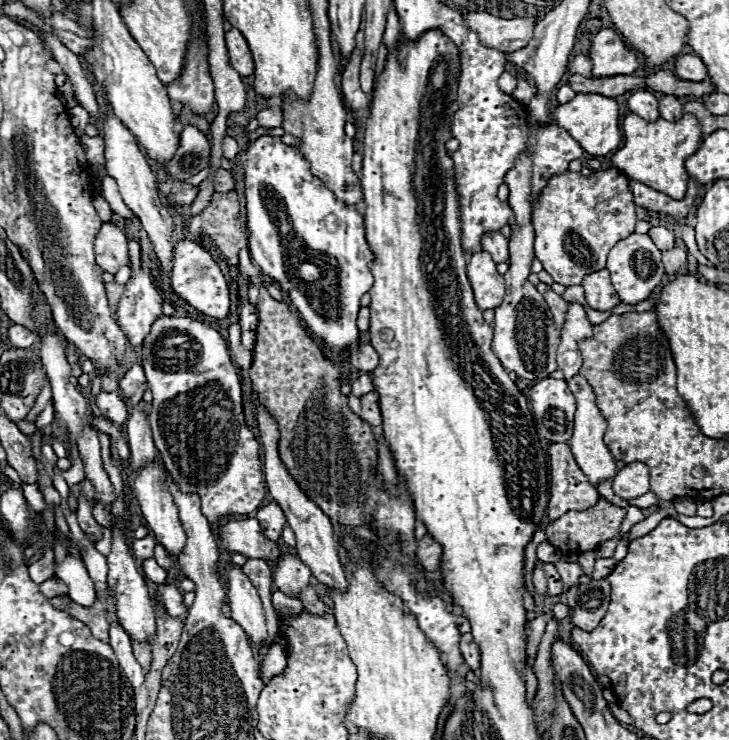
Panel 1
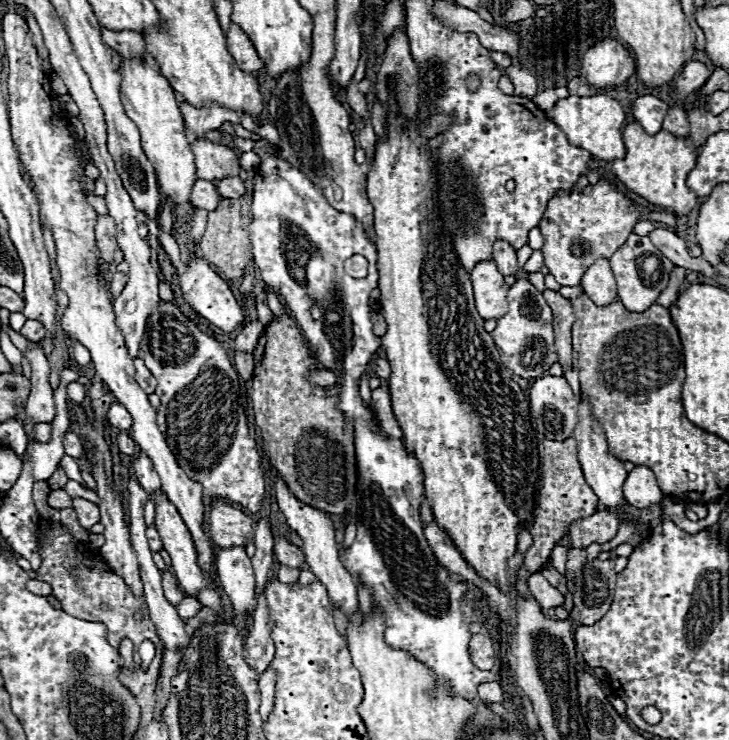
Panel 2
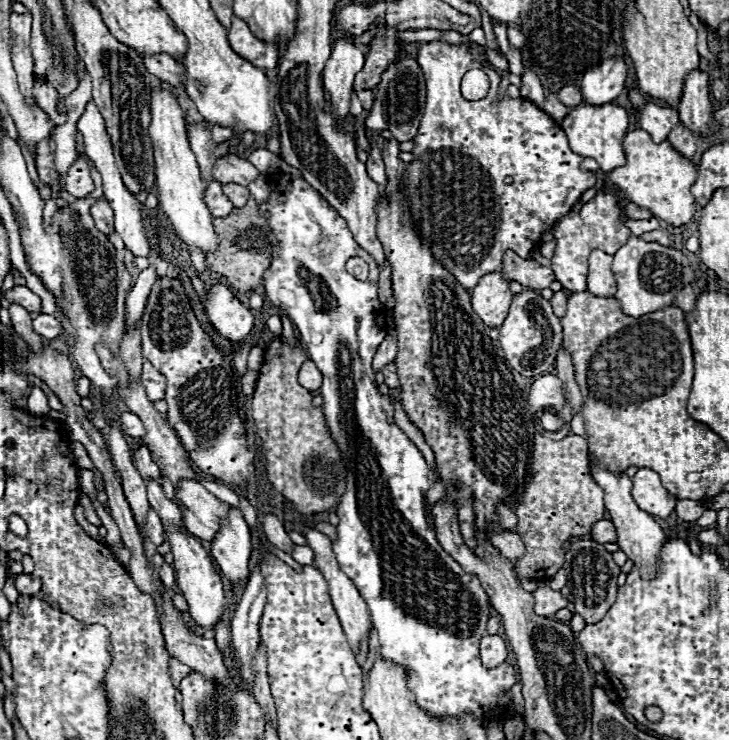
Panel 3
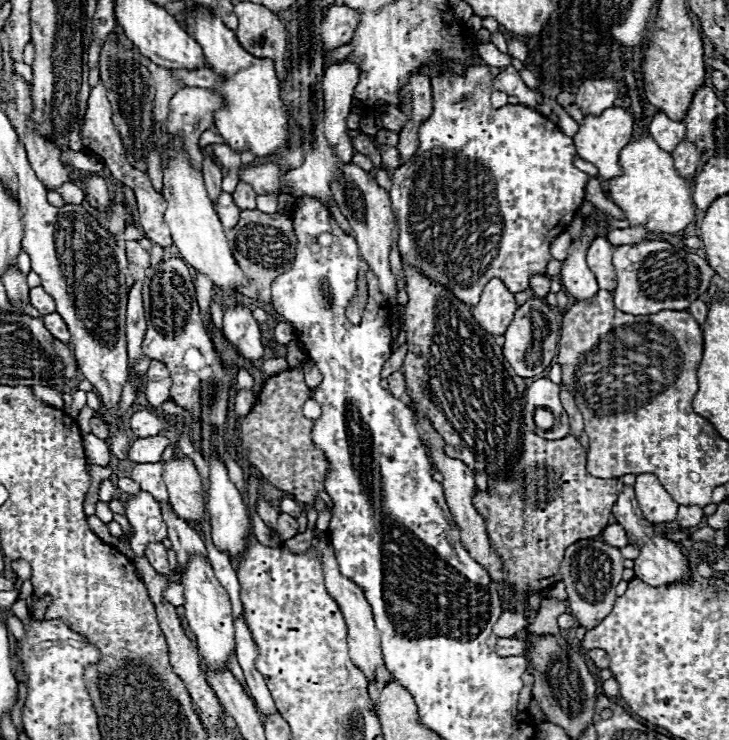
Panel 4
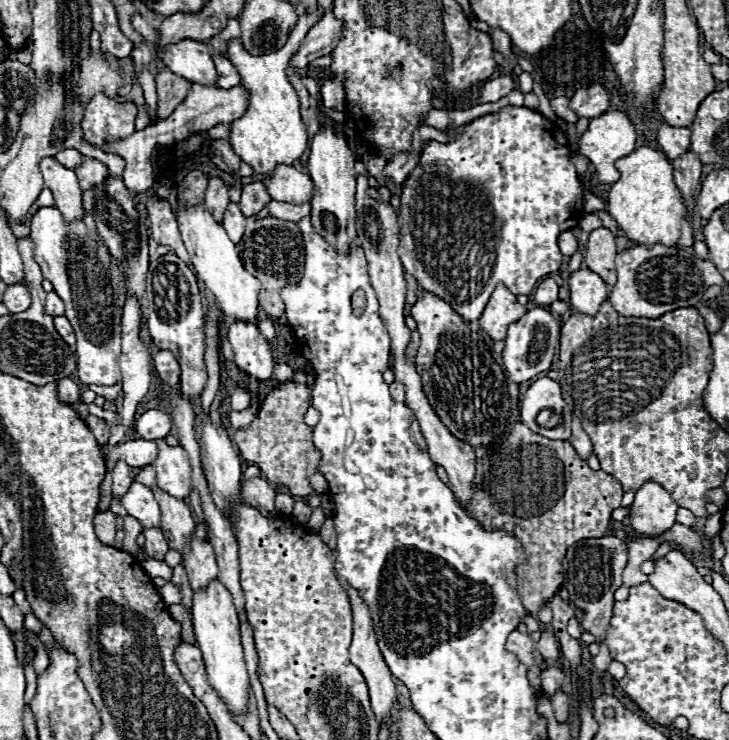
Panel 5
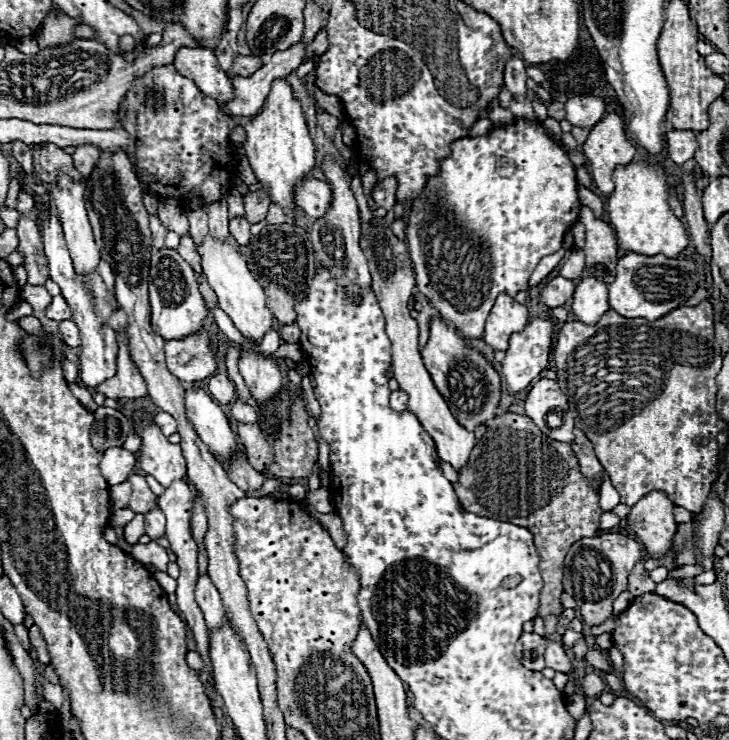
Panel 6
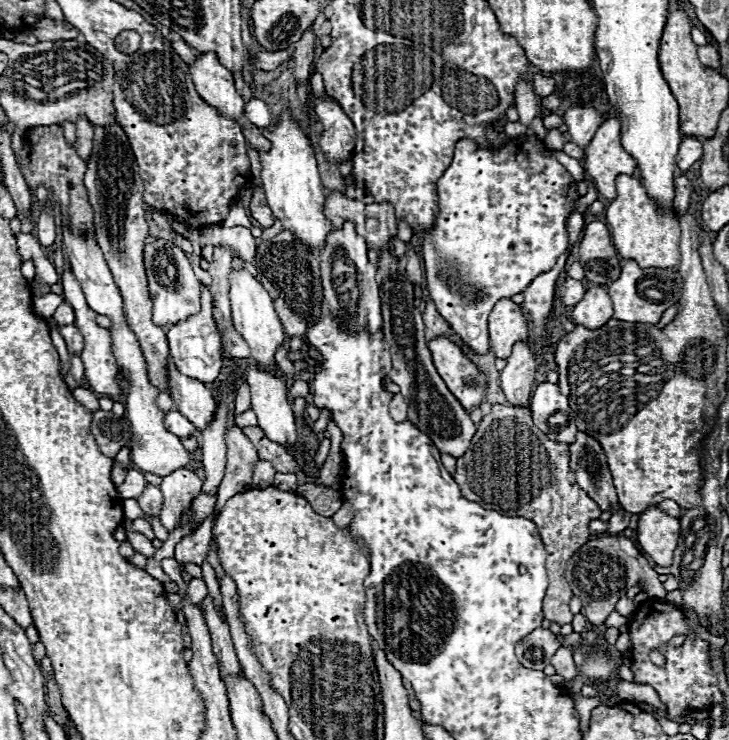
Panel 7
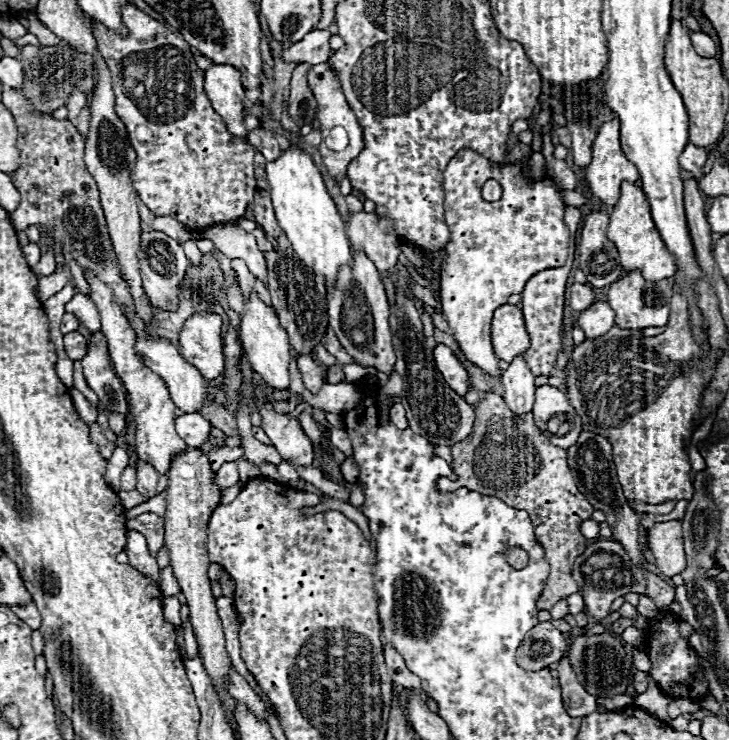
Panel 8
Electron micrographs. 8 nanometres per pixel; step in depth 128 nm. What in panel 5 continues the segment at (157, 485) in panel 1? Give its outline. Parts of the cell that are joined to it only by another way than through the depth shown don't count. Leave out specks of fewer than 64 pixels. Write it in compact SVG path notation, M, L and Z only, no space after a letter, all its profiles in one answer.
M212 580L202 590L196 590L192 594L192 624L196 642L204 654L206 670L208 670L208 682L218 692L218 696L228 704L230 712L246 714L248 708L248 672L244 662L244 652L240 644L240 628L238 628L238 612L232 604L230 592L218 582Z

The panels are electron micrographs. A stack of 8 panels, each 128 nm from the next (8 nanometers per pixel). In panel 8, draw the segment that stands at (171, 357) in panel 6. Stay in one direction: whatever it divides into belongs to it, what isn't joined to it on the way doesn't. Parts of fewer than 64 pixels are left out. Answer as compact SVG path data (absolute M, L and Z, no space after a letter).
M198 312L186 318L178 334L178 352L206 380L214 380L224 372L224 356L220 350L218 324L220 324L218 314Z

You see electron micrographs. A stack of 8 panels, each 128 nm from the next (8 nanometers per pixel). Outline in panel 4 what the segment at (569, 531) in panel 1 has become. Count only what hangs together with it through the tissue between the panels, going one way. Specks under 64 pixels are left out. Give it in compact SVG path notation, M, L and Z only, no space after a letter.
M608 524L602 532L602 540L612 546L628 546L628 536L620 524Z

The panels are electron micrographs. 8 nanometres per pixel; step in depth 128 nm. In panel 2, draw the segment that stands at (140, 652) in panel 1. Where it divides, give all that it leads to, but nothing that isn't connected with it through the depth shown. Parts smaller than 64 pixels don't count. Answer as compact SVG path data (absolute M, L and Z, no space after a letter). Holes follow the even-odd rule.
M40 524L38 526L38 548L40 548L40 556L42 556L42 566L36 570L38 572L38 580L48 582L52 586L52 596L62 604L62 610L68 612L74 618L80 620L90 620L90 622L102 622L106 626L106 640L108 644L112 644L114 648L118 648L122 638L130 638L134 642L134 662L140 664L138 658L138 646L144 640L154 642L156 646L156 656L150 662L148 668L138 668L138 672L130 672L126 668L120 668L120 682L124 686L130 688L130 692L134 696L140 694L144 684L156 684L158 680L158 670L160 670L160 660L162 660L162 642L156 636L156 628L150 622L150 618L142 618L136 620L136 612L148 614L146 602L142 598L136 598L130 588L124 584L124 580L120 576L116 576L108 564L100 558L100 554L90 554L86 548L82 548L76 540L72 540L66 532L62 532L62 528L54 526L54 524ZM74 566L78 572L78 580L74 580L66 568Z

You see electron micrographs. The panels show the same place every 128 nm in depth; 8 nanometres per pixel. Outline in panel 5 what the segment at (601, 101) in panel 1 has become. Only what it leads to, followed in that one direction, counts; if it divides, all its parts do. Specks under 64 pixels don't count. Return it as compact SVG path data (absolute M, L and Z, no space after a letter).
M604 112L602 116L590 120L588 130L580 138L580 152L594 164L598 180L604 184L612 184L620 178L620 172L614 168L614 162L618 158L628 156L634 150L634 144L636 144L636 132L628 116L622 112Z

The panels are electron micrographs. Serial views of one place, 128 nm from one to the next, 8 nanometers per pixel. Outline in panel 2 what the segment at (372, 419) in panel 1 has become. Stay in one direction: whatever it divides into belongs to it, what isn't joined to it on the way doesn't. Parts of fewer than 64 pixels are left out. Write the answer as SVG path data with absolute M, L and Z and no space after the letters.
M376 388L372 390L372 410L374 410L374 416L380 424L380 428L392 436L392 438L402 438L402 430L398 426L398 422L394 420L394 414L392 414L392 402L390 402L390 394L386 388Z

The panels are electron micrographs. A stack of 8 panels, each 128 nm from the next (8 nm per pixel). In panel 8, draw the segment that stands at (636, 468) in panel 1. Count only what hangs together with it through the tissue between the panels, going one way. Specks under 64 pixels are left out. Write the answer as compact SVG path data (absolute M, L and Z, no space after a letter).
M678 520L656 522L648 534L648 548L656 558L656 566L662 574L674 576L686 568L684 548L682 548L682 528Z

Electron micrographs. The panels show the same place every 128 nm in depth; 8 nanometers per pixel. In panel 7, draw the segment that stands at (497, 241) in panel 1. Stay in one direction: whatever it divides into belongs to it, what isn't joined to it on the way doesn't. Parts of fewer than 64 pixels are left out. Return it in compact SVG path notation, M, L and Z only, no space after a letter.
M566 278L564 282L556 284L556 296L562 300L562 304L566 306L574 306L582 296L584 296L584 284L580 280L572 280Z

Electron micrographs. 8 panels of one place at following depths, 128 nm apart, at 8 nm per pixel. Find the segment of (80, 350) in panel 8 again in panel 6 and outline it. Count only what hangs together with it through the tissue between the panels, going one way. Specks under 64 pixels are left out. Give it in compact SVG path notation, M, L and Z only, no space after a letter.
M62 320L60 322L60 334L62 340L70 346L70 348L78 348L80 346L80 336L78 336L78 328L72 320Z

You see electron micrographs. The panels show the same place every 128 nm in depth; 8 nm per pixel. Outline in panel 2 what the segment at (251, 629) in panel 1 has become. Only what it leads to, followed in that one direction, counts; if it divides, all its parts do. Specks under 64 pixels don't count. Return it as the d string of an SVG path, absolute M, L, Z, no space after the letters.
M222 548L216 554L216 572L228 594L234 614L246 618L256 608L256 580L244 548Z

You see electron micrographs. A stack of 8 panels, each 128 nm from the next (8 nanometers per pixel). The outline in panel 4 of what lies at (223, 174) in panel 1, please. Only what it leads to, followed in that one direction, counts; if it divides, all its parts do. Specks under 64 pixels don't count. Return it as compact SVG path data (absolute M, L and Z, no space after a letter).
M240 182L236 186L236 190L232 192L232 198L240 210L254 210L256 208L256 192L244 182Z

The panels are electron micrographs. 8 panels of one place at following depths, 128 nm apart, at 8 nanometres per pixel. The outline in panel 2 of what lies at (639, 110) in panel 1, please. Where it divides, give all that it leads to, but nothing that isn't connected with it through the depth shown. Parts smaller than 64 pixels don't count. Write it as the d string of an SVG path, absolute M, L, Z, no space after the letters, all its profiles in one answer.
M652 94L640 96L634 102L634 118L644 126L644 130L648 134L656 134L662 128L662 120L666 116L666 110L668 110L668 104Z

